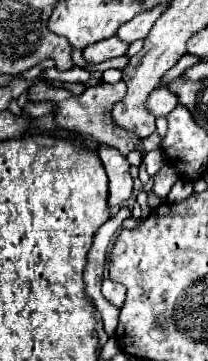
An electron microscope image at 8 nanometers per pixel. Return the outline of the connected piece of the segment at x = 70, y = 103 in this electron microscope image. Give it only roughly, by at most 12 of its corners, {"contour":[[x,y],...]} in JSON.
{"contour":[[41,80],[29,102],[53,102],[55,124],[85,140],[143,150],[139,136],[113,122],[125,82],[101,82],[79,96]]}

